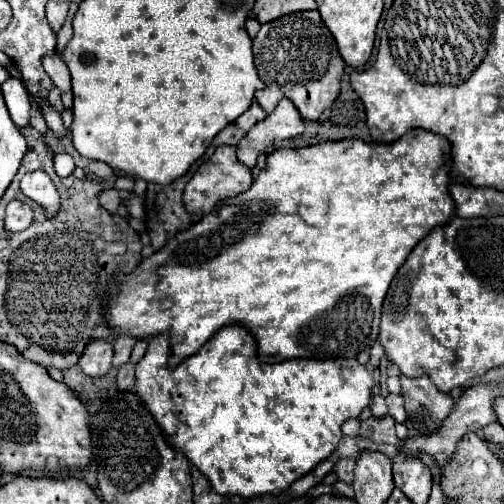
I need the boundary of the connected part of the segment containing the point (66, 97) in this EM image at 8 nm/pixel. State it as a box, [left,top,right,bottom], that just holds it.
[42,53,72,109]

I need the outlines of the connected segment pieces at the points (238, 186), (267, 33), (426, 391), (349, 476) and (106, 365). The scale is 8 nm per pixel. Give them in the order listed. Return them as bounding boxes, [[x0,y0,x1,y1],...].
[[184,145,252,221],[254,11,346,121],[400,375,454,435],[334,457,356,483],[78,339,114,377]]

